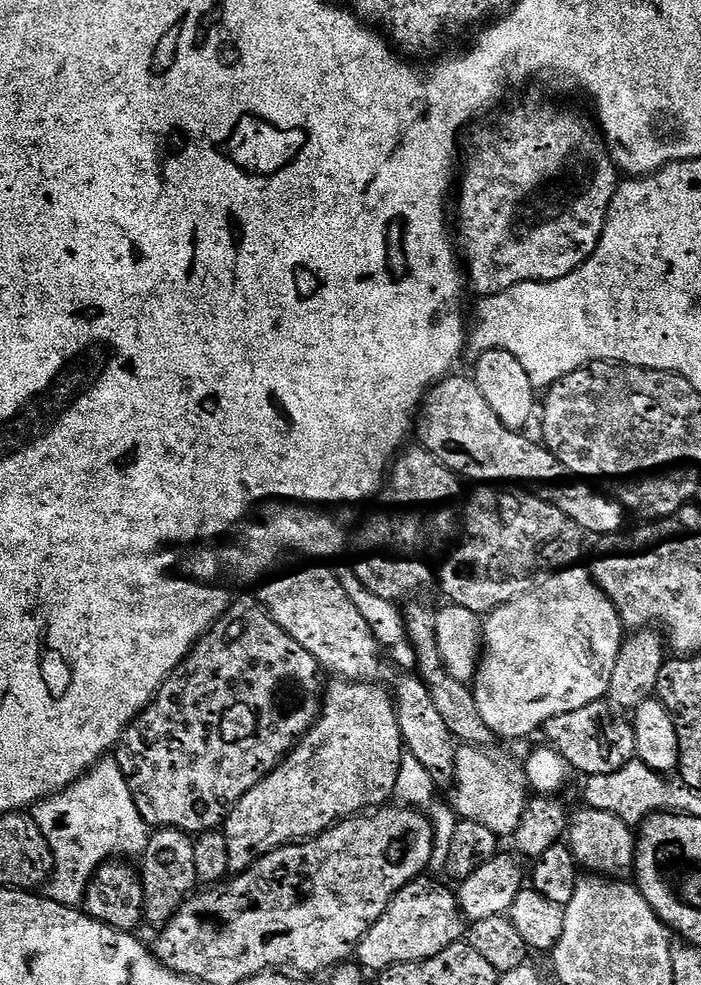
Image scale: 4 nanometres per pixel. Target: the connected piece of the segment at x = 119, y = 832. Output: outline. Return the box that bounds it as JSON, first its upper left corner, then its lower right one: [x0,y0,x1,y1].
[30,758,148,908]

